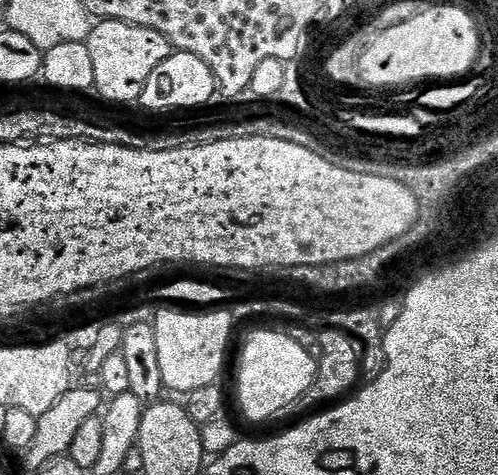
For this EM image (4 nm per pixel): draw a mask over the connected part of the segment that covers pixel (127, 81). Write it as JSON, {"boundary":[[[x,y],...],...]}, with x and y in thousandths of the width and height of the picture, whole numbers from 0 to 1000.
{"boundary":[[[245,42],[195,44],[175,91],[189,135],[191,196],[201,196],[217,215],[279,217],[301,152],[349,112],[341,84],[325,67]]]}

